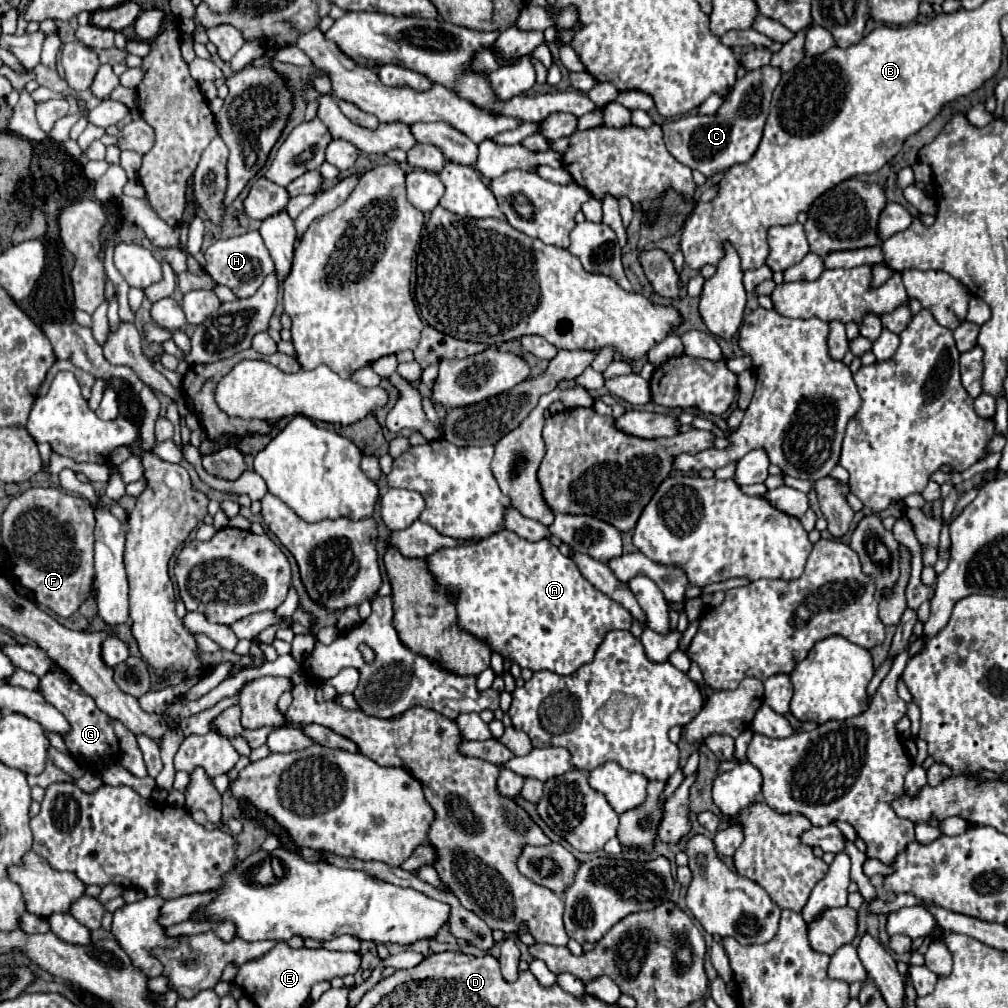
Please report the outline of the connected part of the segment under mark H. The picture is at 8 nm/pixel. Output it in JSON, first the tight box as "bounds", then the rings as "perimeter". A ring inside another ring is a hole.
{"bounds":[204,230,274,298],"perimeter":[[[250,230],[240,236],[232,236],[226,240],[216,240],[206,250],[206,266],[204,272],[214,278],[216,284],[228,286],[238,298],[250,298],[260,288],[264,276],[274,272],[274,262],[264,246],[264,240],[258,230]]]}

